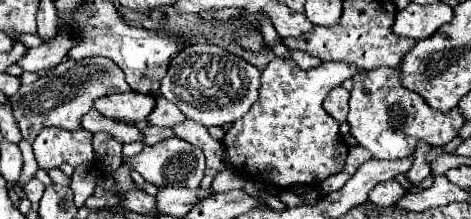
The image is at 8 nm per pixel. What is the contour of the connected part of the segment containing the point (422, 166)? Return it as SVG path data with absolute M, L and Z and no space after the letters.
M420 142L420 146L416 146L416 152L414 152L414 156L416 156L416 162L414 162L414 166L406 172L406 178L408 178L408 182L410 182L410 188L408 188L408 192L410 194L418 194L420 190L422 190L422 180L426 178L426 176L430 176L430 166L424 162L424 154L430 150L432 146L424 146L424 142Z

